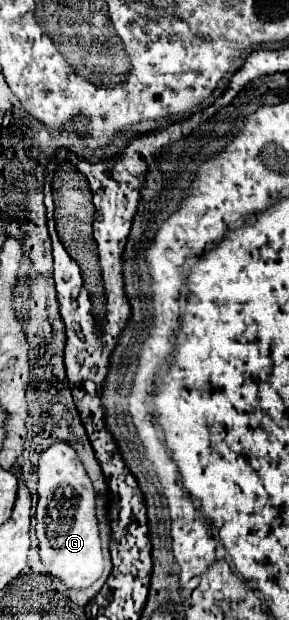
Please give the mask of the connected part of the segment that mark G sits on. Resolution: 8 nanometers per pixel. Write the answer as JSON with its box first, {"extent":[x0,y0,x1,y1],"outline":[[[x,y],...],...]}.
{"extent":[37,441,103,589],"outline":[[[57,441],[45,449],[37,465],[37,539],[45,575],[57,577],[67,589],[87,589],[103,573],[99,525],[95,517],[95,489],[75,449]]]}

